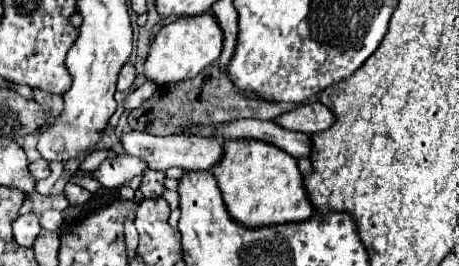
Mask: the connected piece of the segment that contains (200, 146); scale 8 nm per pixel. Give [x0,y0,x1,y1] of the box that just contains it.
[121,132,223,172]

